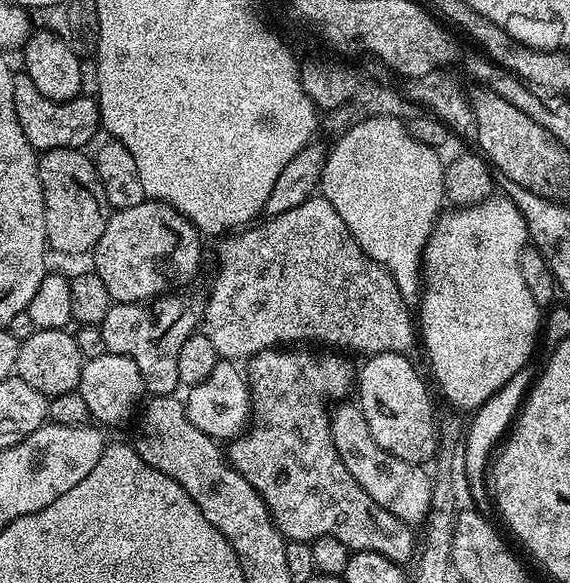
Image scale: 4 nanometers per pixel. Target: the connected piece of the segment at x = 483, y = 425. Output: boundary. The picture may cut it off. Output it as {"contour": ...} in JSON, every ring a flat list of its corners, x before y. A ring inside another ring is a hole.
{"contour":[[529,364,522,366,522,368,514,374,513,380,506,382,494,396,487,400,478,410,474,411,469,432,466,431,466,472,470,480,470,492,473,494,473,500,477,510,483,515,488,515,490,513,489,508,492,509,493,506,488,483,487,486,485,484,485,468,487,466,488,469,494,450,508,433,515,415,522,407,522,403,530,386,534,383,537,372,532,368,533,366],[497,420,497,426,493,428,491,422]]}

